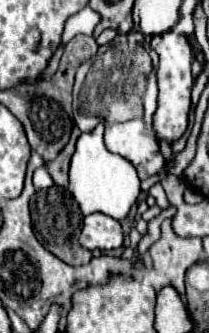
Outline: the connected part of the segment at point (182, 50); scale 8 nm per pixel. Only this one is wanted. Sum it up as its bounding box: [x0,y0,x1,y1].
[151,32,193,142]

